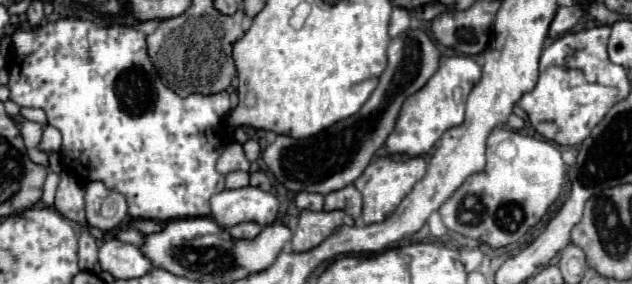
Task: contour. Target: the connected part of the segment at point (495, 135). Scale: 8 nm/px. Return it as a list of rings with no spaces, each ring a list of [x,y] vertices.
[[[500,126],[490,132],[486,154],[488,168],[466,178],[466,182],[440,206],[438,212],[448,230],[486,242],[492,248],[500,248],[518,242],[528,228],[540,222],[562,190],[566,164],[552,142]]]

